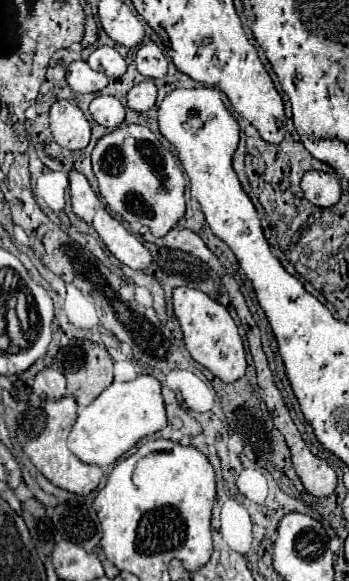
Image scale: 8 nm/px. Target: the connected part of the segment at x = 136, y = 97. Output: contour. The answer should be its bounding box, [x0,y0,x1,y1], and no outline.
[127,80,157,112]

